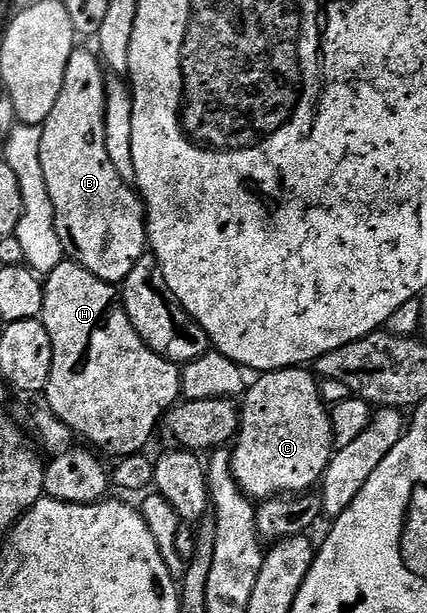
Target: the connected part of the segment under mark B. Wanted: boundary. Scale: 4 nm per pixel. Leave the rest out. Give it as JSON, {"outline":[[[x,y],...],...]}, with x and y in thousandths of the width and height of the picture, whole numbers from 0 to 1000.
{"outline":[[[178,77],[162,108],[152,108],[133,173],[98,202],[96,274],[155,416],[227,454],[279,467],[347,409],[344,356],[337,328],[274,284],[274,271],[255,258],[246,111],[234,93],[213,85]]]}

